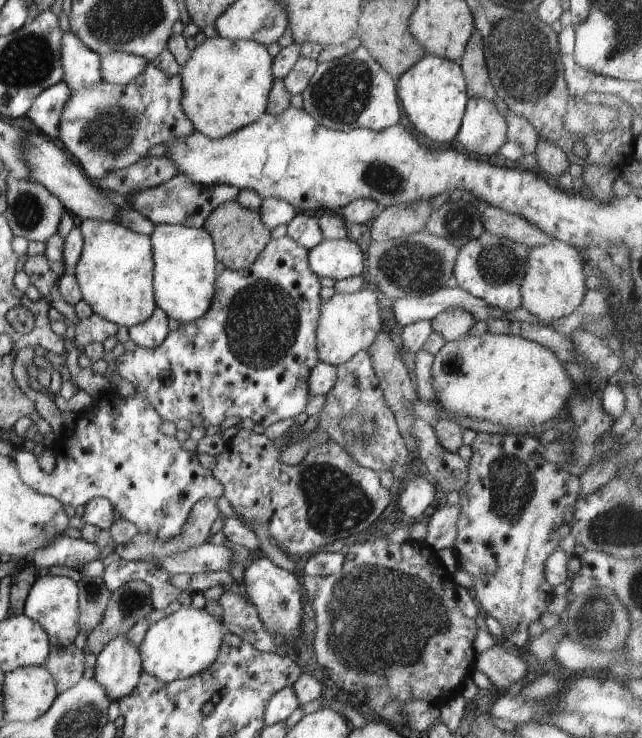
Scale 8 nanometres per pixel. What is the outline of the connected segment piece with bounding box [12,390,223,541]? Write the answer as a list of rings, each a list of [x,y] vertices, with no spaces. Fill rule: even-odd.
[[[112,390],[95,401],[95,408],[88,414],[77,414],[72,435],[60,435],[56,438],[56,465],[53,472],[43,471],[33,453],[22,450],[16,452],[12,460],[20,479],[35,492],[52,496],[52,499],[58,500],[62,505],[69,504],[78,511],[91,499],[107,499],[122,519],[132,522],[140,533],[147,533],[148,537],[170,541],[181,536],[194,504],[203,499],[216,500],[223,496],[223,485],[213,476],[212,471],[201,466],[196,453],[186,452],[175,437],[168,437],[160,432],[162,418],[138,392],[135,396],[125,398]]]

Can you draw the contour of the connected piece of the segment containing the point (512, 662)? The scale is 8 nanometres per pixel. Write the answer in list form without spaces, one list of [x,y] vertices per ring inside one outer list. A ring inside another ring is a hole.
[[[499,640],[494,647],[477,654],[474,671],[482,672],[496,687],[508,690],[514,682],[522,681],[529,668],[519,654]]]

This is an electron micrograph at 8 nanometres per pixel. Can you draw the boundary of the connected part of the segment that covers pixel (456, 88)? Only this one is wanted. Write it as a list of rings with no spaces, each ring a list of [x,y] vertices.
[[[427,55],[414,64],[397,82],[397,96],[414,128],[434,140],[450,142],[458,135],[469,100],[467,83],[459,62]]]

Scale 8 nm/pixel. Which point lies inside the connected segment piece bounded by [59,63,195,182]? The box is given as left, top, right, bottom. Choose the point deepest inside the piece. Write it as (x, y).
(109, 127)

